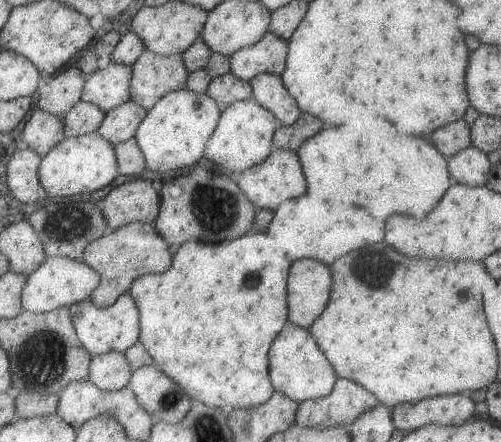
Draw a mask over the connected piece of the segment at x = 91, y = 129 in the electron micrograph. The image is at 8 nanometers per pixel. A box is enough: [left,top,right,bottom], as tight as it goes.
[63,101,107,137]

